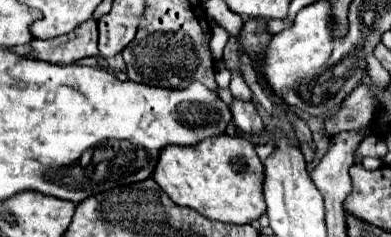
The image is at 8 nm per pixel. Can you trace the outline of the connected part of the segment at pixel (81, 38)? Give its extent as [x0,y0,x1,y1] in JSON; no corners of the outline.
[27,20,97,64]

